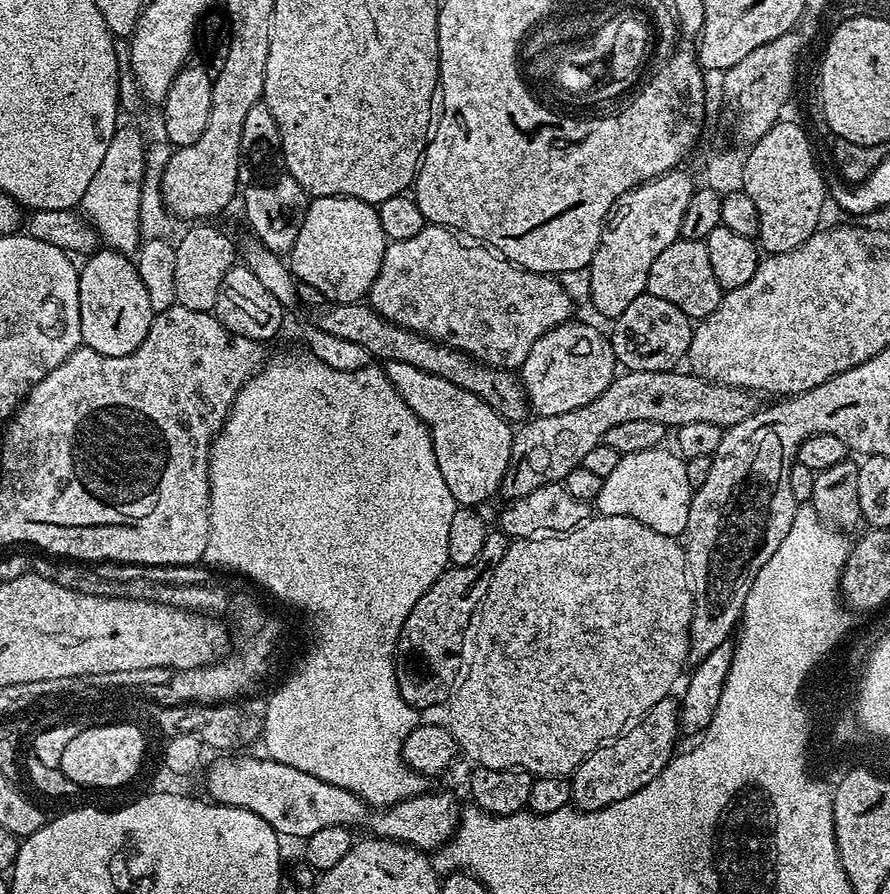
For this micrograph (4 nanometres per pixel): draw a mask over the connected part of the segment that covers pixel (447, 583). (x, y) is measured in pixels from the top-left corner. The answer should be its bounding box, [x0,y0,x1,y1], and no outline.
[396,530,510,710]

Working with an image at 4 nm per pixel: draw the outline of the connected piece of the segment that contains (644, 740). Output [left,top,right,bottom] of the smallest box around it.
[572,699,681,812]

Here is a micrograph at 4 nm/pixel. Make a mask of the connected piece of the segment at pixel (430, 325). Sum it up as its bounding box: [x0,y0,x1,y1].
[370,224,574,370]

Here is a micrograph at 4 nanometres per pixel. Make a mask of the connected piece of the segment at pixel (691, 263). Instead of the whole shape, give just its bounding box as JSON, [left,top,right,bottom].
[646,240,722,322]

